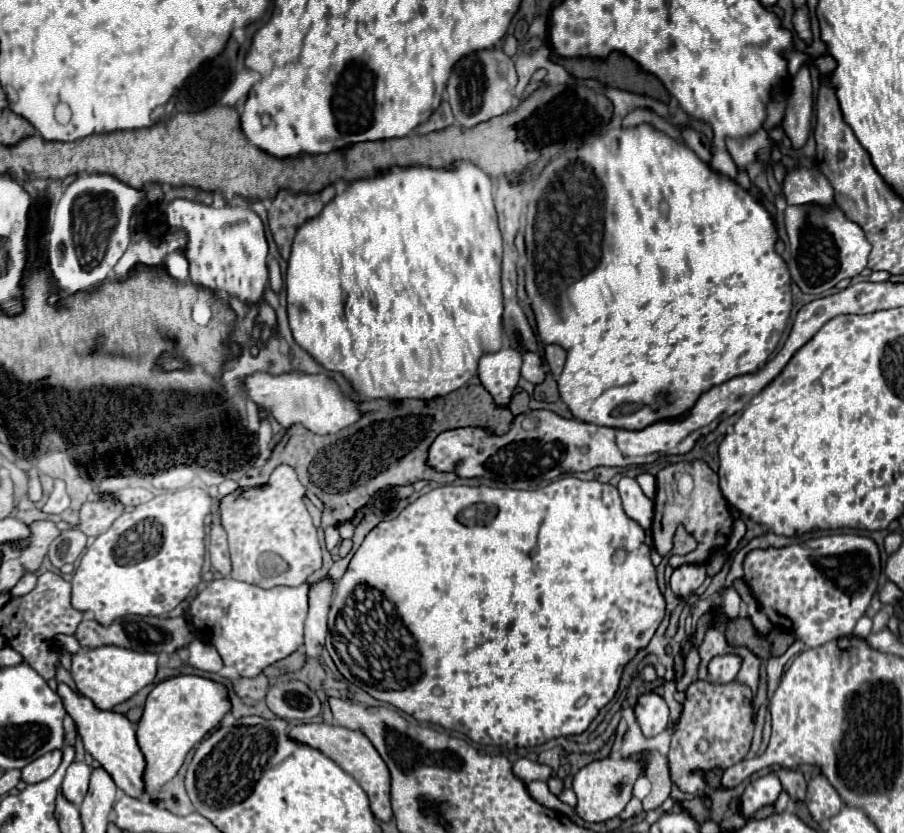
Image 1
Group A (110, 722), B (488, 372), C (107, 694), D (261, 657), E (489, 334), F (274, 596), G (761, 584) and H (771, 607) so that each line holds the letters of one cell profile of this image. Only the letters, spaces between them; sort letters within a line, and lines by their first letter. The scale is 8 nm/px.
A
B
C
D F
E
G H

